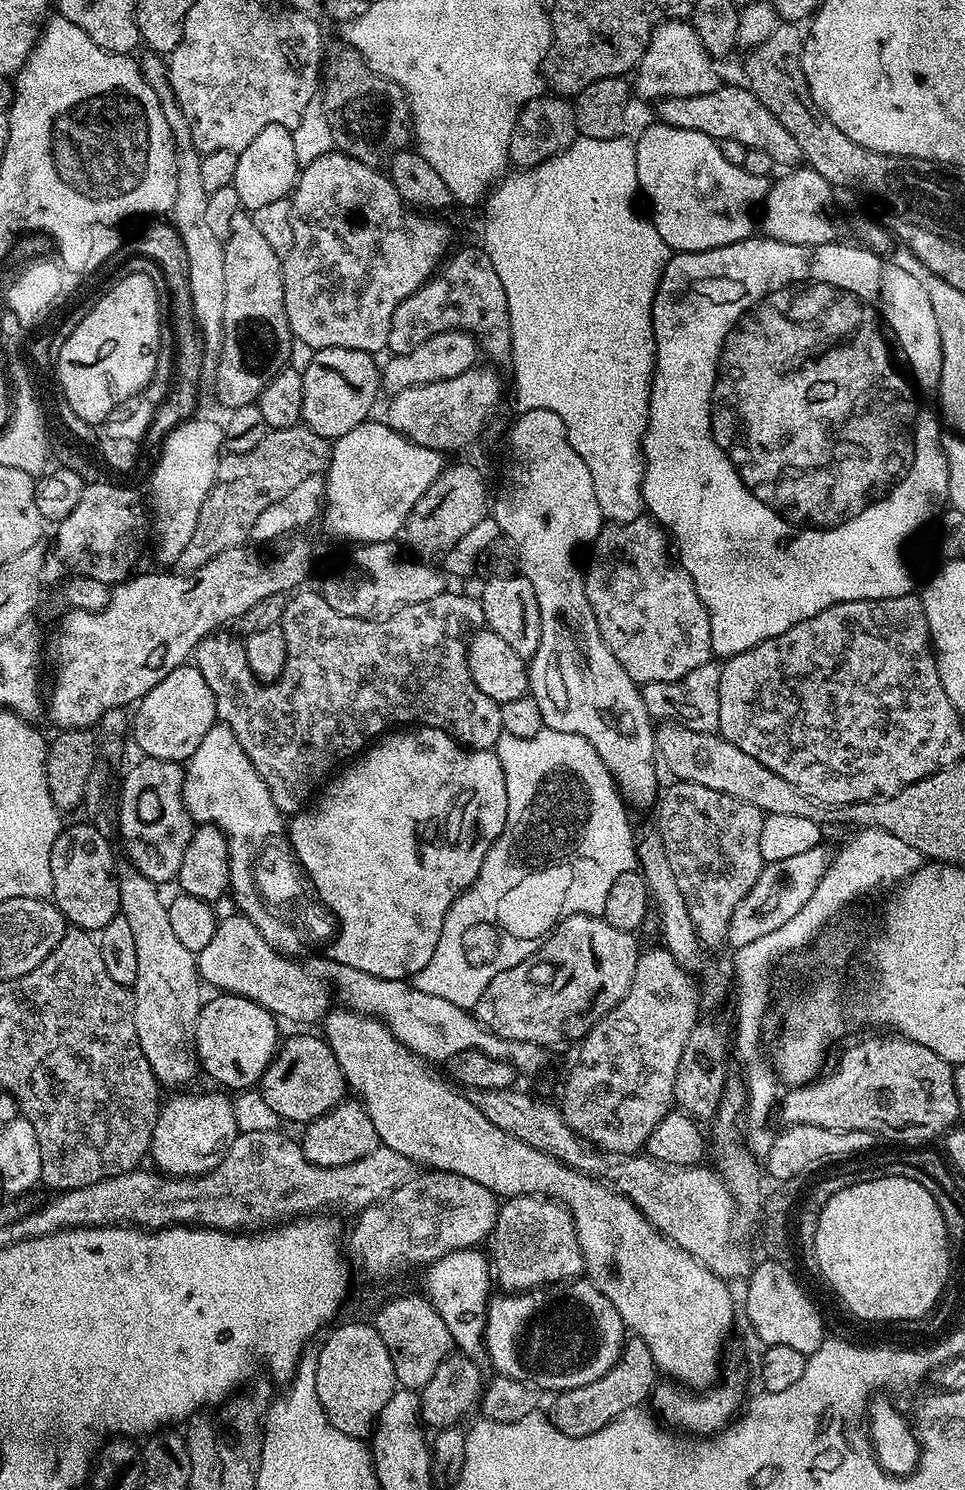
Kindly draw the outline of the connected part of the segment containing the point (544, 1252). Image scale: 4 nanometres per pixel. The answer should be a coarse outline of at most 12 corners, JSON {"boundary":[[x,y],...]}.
{"boundary":[[514,1196],[490,1237],[505,1293],[585,1275],[572,1214]]}

